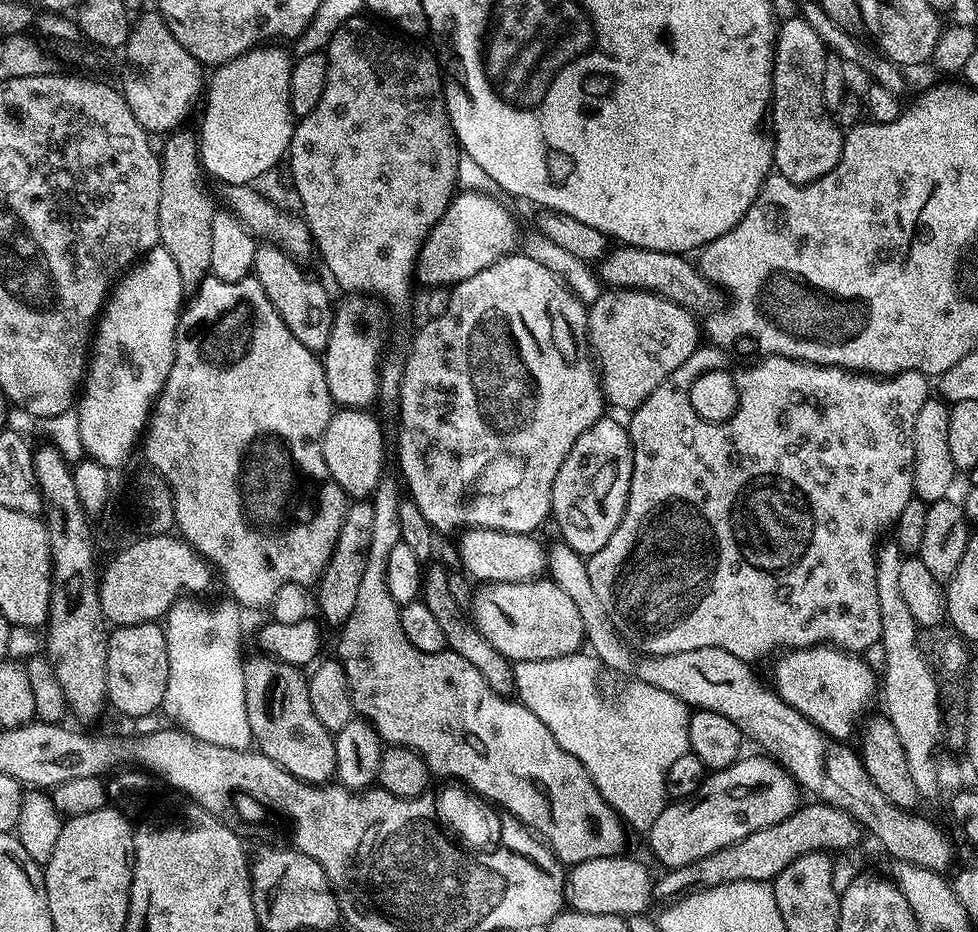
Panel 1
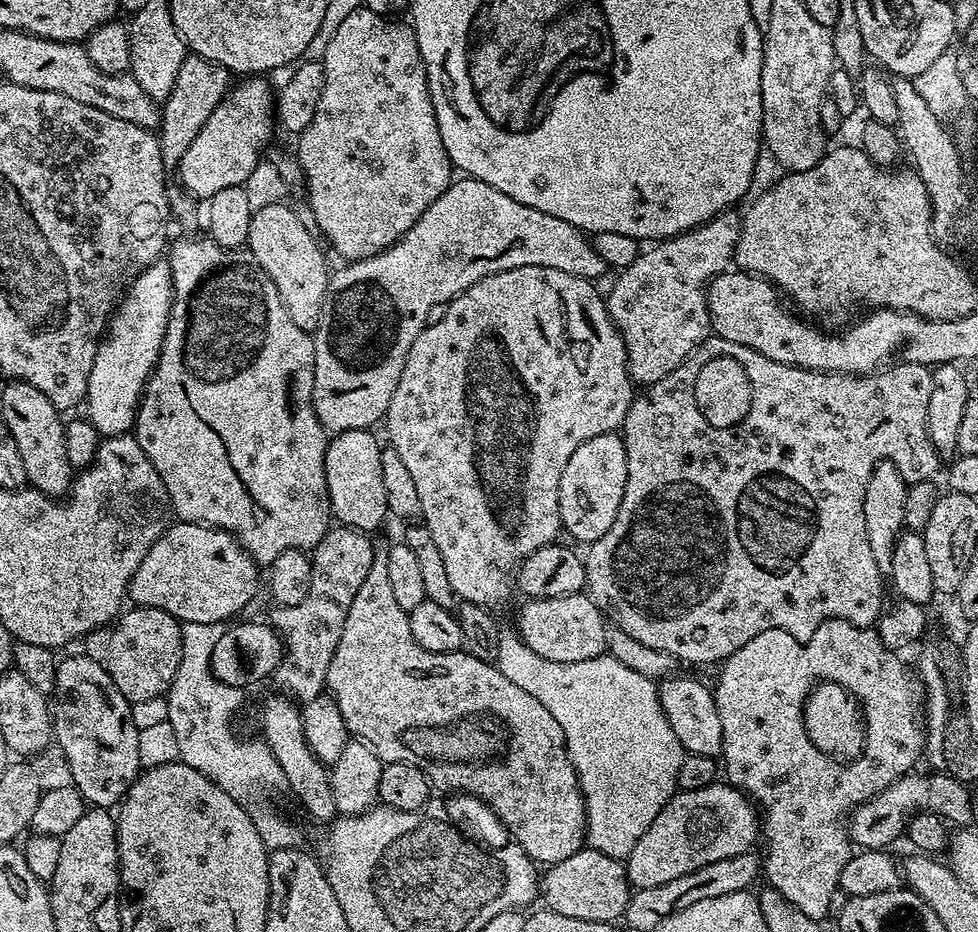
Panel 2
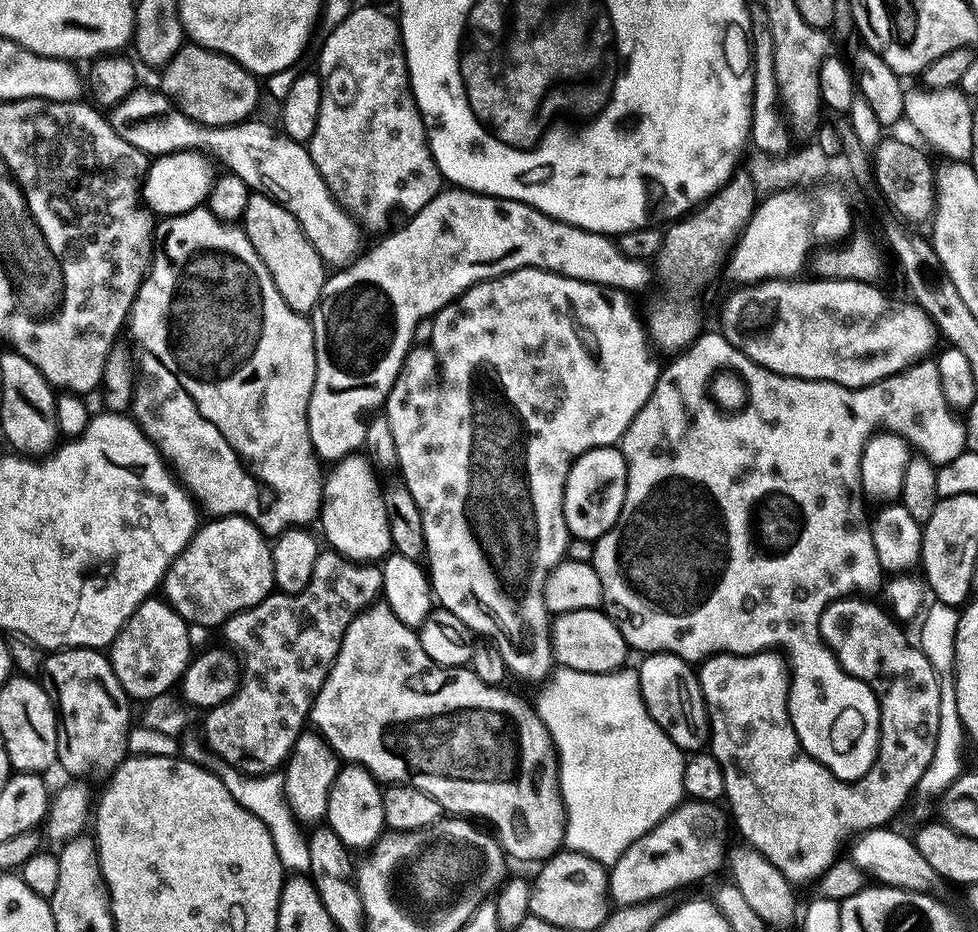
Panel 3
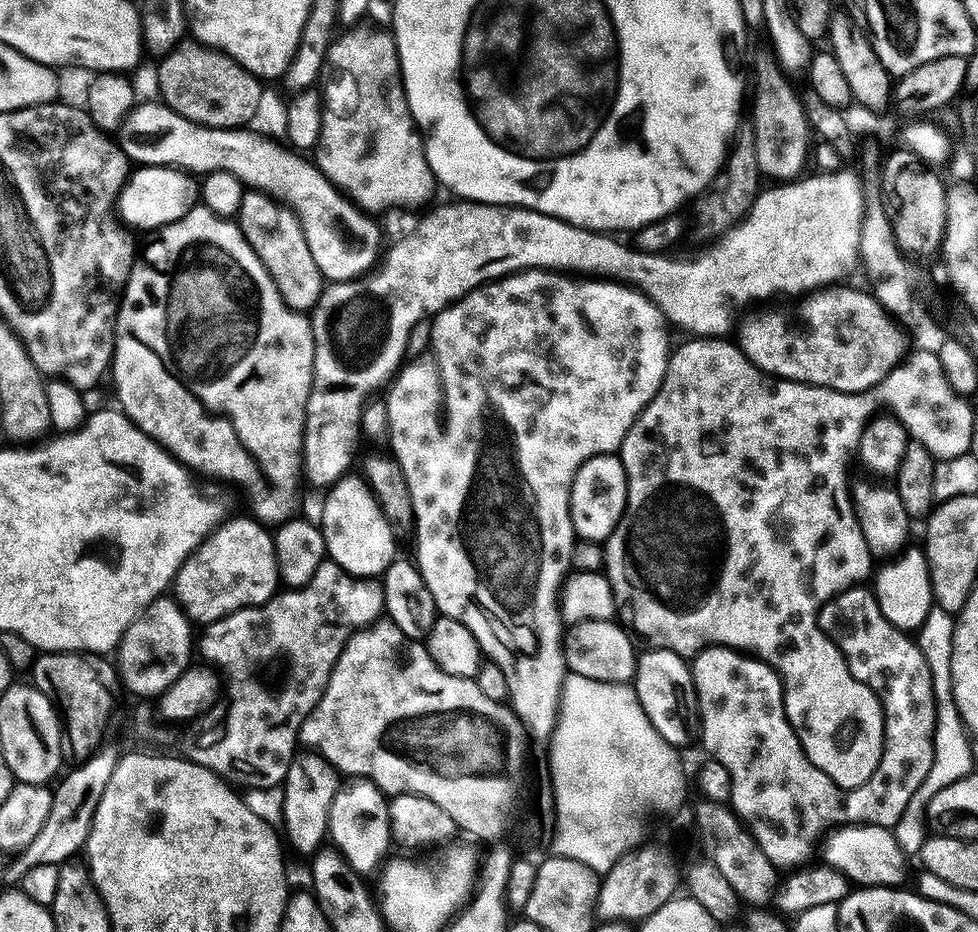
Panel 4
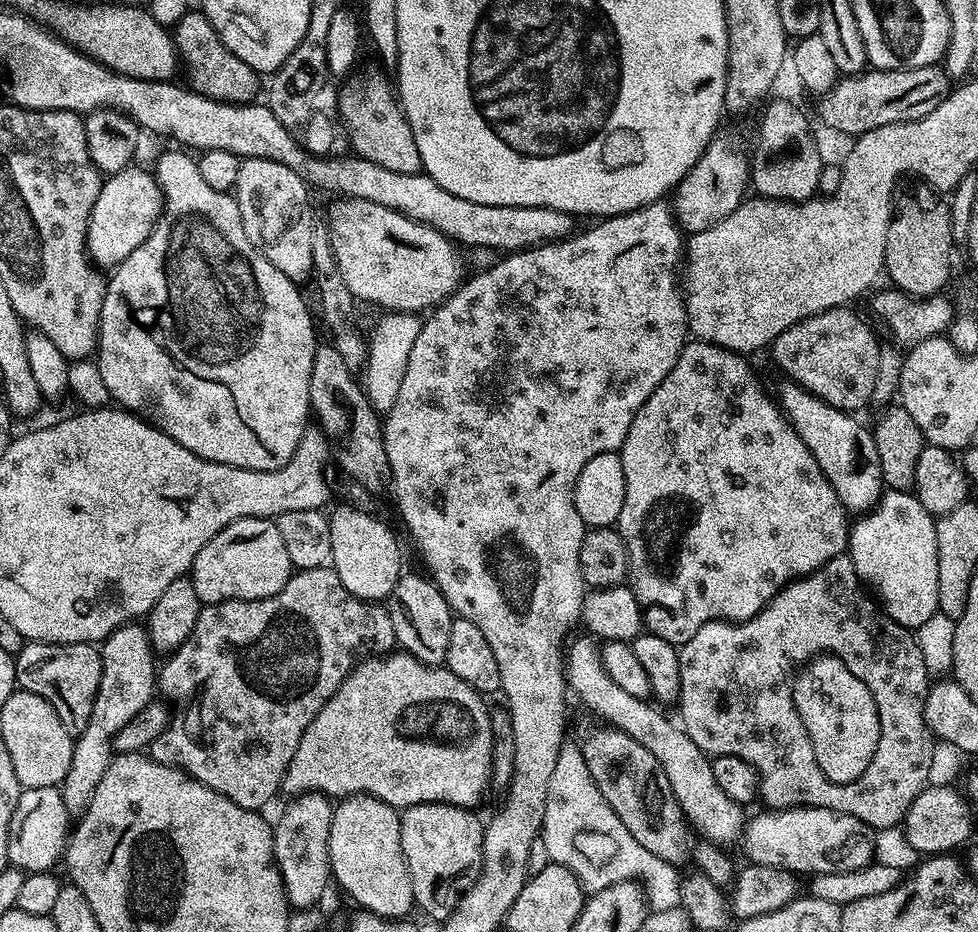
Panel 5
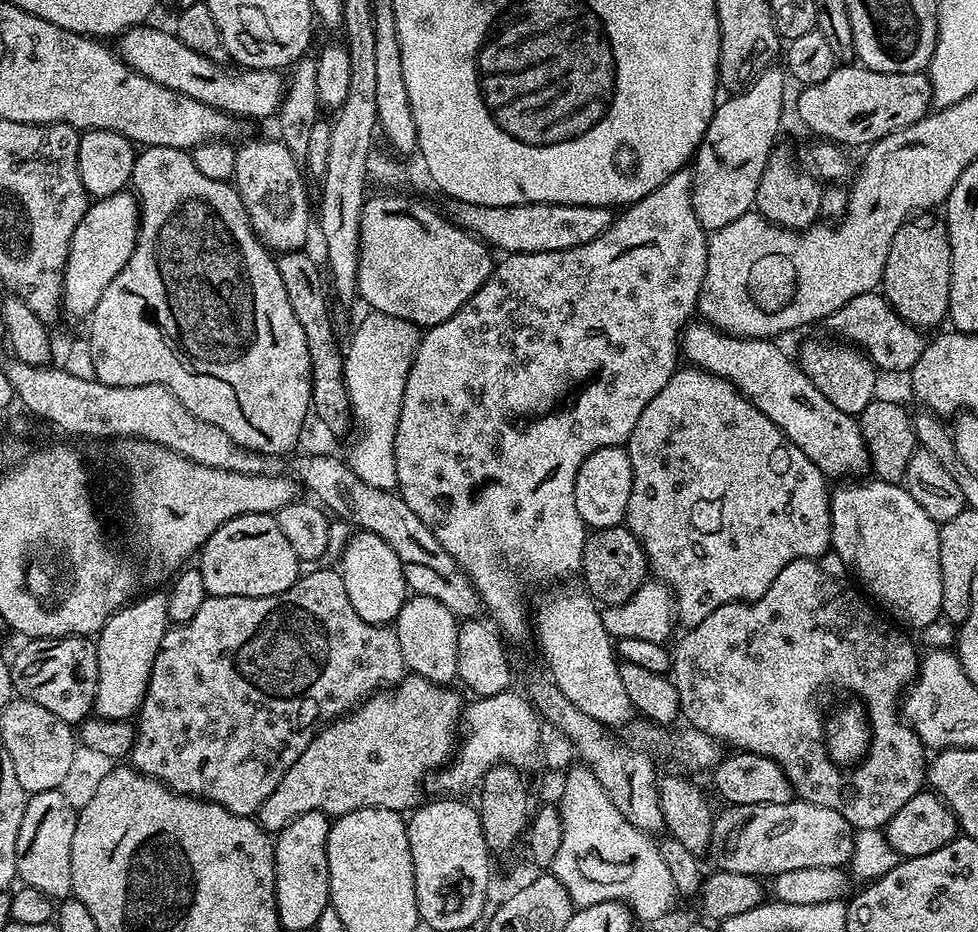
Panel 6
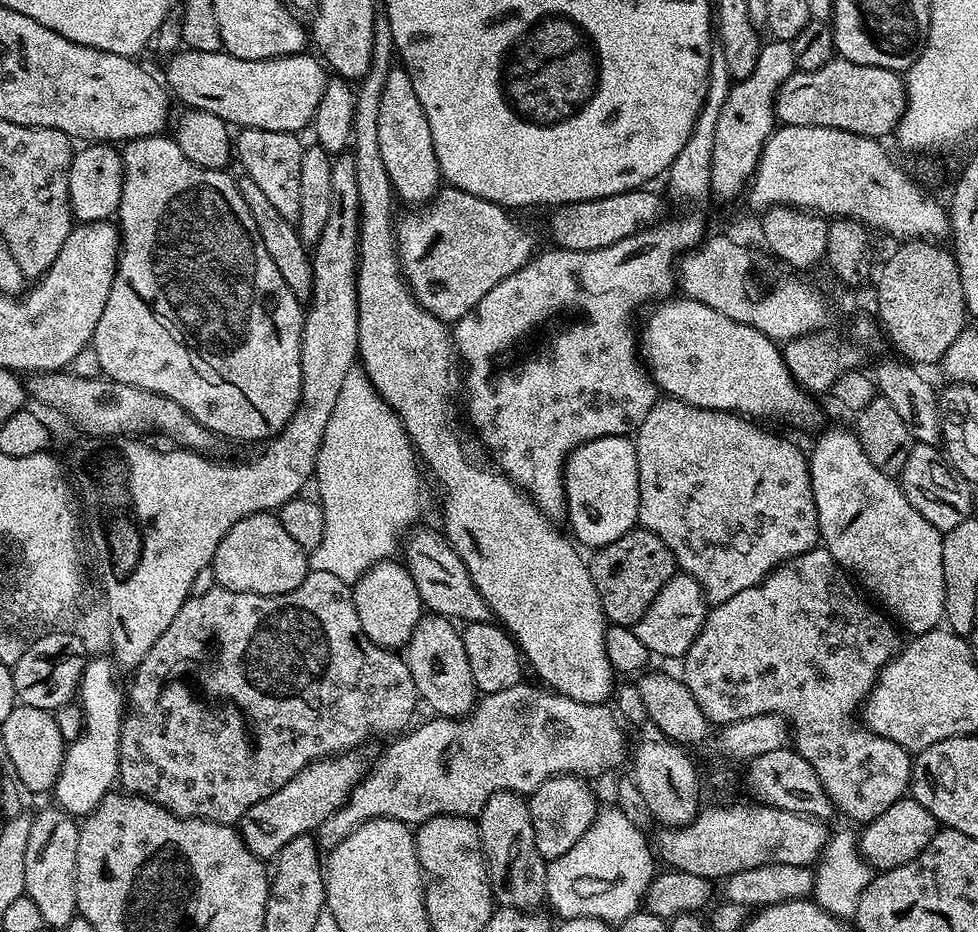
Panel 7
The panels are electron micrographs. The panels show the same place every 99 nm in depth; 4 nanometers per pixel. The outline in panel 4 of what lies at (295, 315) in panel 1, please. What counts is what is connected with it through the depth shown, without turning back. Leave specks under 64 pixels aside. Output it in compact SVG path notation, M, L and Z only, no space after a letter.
M248 190L242 198L238 223L240 233L254 254L258 254L262 266L266 266L274 286L278 286L278 294L282 294L285 302L295 312L307 313L315 308L325 290L326 281L318 270L318 262L314 262L314 257L310 255L306 234L292 208L263 190Z

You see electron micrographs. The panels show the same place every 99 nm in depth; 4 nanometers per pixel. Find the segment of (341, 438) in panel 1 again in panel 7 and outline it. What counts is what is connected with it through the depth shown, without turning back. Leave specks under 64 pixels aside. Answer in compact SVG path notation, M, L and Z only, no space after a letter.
M399 559L379 560L367 568L355 581L352 597L358 610L358 622L362 622L362 630L370 642L389 650L400 650L407 645L420 621L422 605L418 586Z

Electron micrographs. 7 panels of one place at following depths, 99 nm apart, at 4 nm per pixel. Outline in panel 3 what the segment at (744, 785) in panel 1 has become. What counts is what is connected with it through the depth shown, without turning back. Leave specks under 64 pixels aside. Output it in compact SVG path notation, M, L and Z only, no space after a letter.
M685 799L662 822L658 822L642 838L638 838L611 865L608 874L608 895L617 905L641 904L667 897L675 888L699 885L718 873L726 864L729 851L730 820L725 809L710 800Z

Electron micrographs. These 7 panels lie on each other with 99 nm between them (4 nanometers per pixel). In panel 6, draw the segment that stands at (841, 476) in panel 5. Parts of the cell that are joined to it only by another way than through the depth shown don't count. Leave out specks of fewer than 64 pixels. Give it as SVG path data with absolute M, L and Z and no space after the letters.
M689 323L682 333L682 356L689 365L726 378L774 426L778 426L826 478L860 478L869 471L868 447L862 438L859 419L834 406L810 378L772 340L747 340L744 336L729 336L711 324Z

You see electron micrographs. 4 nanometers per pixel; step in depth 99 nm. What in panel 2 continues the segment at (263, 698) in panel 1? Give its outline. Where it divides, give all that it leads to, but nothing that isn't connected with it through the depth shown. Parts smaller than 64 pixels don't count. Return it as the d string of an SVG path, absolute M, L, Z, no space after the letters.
M281 697L270 698L264 704L262 710L262 740L271 750L278 764L282 766L287 789L292 790L301 806L314 821L329 824L334 821L338 814L334 806L331 775L327 767L306 746L299 707L291 699Z

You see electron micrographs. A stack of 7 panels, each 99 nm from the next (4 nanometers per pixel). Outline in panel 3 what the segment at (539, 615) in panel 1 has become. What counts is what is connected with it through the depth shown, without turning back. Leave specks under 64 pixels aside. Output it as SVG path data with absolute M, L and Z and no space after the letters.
M587 608L586 610L562 612L551 621L550 627L552 629L552 654L559 667L582 670L590 674L614 672L625 667L624 659L630 654L629 644L624 641L624 636L620 633L620 628L616 625L615 619L611 615L607 616L604 610Z

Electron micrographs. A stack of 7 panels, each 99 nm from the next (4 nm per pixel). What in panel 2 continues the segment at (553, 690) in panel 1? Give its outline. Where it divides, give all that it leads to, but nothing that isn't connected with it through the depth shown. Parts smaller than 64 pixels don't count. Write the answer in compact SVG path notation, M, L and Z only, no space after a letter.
M511 635L500 637L494 661L496 667L514 682L514 686L522 686L526 694L534 694L534 698L554 714L558 726L562 726L564 747L580 777L584 795L584 809L588 815L587 843L610 858L627 861L638 838L646 834L650 822L658 818L669 798L676 795L678 770L686 755L674 730L670 730L670 722L666 722L657 685L650 678L630 670L630 666L622 666L613 656L605 654L586 662L550 662L527 648L519 635Z

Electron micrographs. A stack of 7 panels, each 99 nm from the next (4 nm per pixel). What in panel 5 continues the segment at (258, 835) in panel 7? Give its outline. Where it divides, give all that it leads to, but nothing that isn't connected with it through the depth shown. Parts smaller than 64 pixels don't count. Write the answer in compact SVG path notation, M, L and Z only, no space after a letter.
M392 650L387 654L369 655L369 660L361 659L353 667L348 676L342 682L342 686L328 699L326 706L306 726L302 734L302 742L298 742L298 750L294 750L294 758L290 758L290 766L284 775L282 785L283 791L288 794L299 794L301 792L319 791L329 798L343 798L363 794L376 796L390 807L403 810L415 804L454 804L458 808L477 807L476 803L484 796L484 791L490 788L492 779L492 731L490 730L490 718L488 717L488 706L485 697L475 692L462 678L448 671L444 666L429 666L423 664L418 658L403 650Z

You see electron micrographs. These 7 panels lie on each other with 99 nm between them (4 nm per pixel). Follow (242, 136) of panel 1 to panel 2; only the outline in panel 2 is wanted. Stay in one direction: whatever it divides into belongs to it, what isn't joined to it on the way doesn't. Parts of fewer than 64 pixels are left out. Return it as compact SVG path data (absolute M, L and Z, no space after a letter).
M244 78L225 96L206 118L206 126L198 130L194 142L182 154L178 165L179 183L193 197L211 198L226 186L243 186L251 172L262 161L264 147L272 140L274 128L274 88L264 78Z

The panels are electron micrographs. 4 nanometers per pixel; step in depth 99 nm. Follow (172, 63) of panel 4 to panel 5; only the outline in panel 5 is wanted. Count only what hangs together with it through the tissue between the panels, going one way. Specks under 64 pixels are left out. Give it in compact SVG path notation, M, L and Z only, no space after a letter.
M190 10L171 29L170 35L176 45L176 54L182 65L182 72L188 75L187 87L211 100L221 100L223 104L251 104L261 95L261 77L242 58L238 58L218 38L214 26L199 10Z

